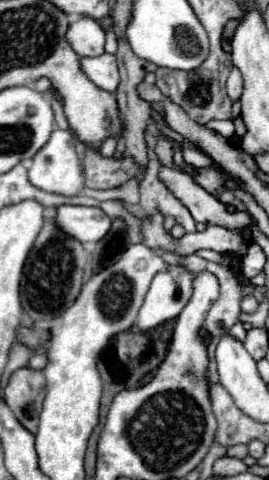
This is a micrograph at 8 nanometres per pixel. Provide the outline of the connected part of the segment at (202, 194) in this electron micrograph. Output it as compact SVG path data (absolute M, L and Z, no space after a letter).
M160 168L158 178L190 210L196 222L220 224L234 230L250 226L250 216L246 212L228 212L228 208L220 200L216 200L204 188L194 184L188 174L176 168Z

